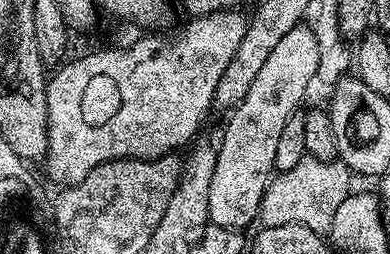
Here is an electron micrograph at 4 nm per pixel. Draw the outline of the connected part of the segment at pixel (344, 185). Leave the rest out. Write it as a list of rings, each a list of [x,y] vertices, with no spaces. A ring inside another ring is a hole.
[[[309,156],[303,157],[301,163],[297,163],[297,167],[272,176],[259,204],[258,224],[264,229],[300,225],[309,227],[320,235],[330,234],[337,207],[341,207],[341,203],[345,203],[345,199],[353,192],[351,180],[351,170],[338,159],[322,161]]]

